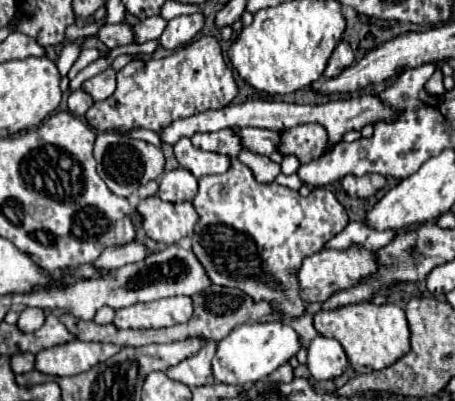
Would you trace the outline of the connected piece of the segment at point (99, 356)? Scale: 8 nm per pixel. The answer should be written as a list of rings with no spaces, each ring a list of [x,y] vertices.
[[[72,340],[54,348],[46,348],[36,354],[36,368],[44,374],[56,376],[74,376],[90,370],[92,366],[108,360],[122,346],[102,344],[102,342],[82,342]]]

